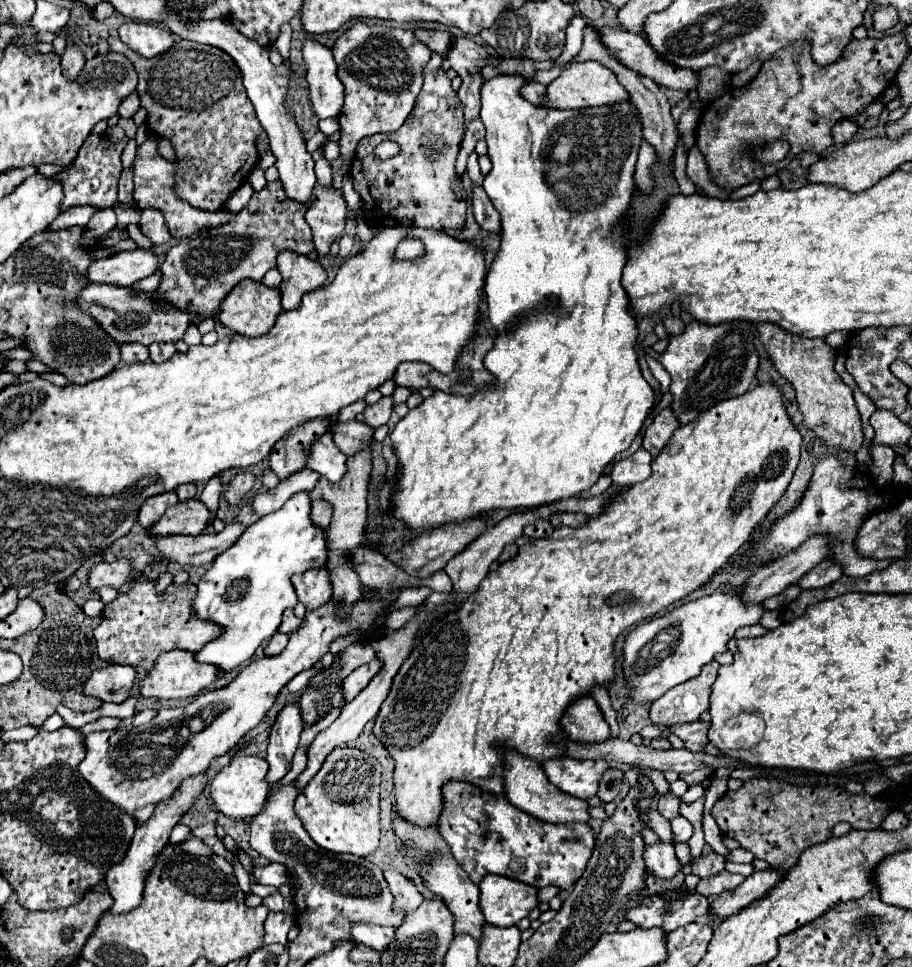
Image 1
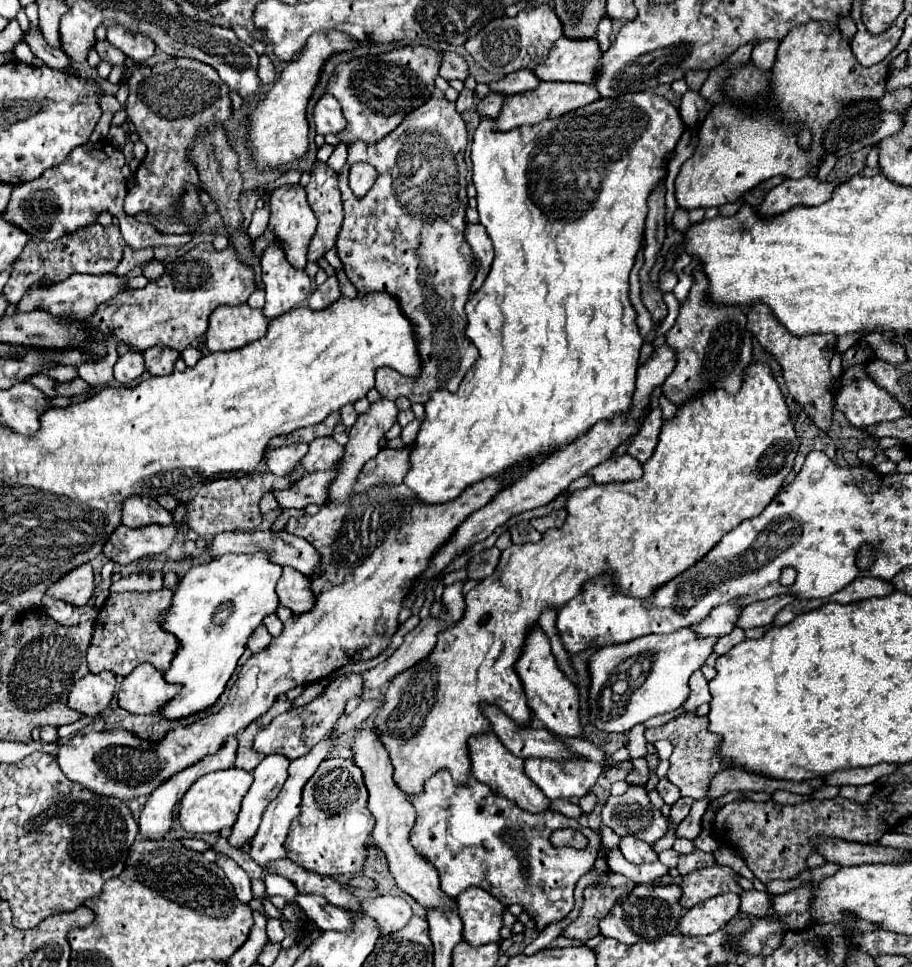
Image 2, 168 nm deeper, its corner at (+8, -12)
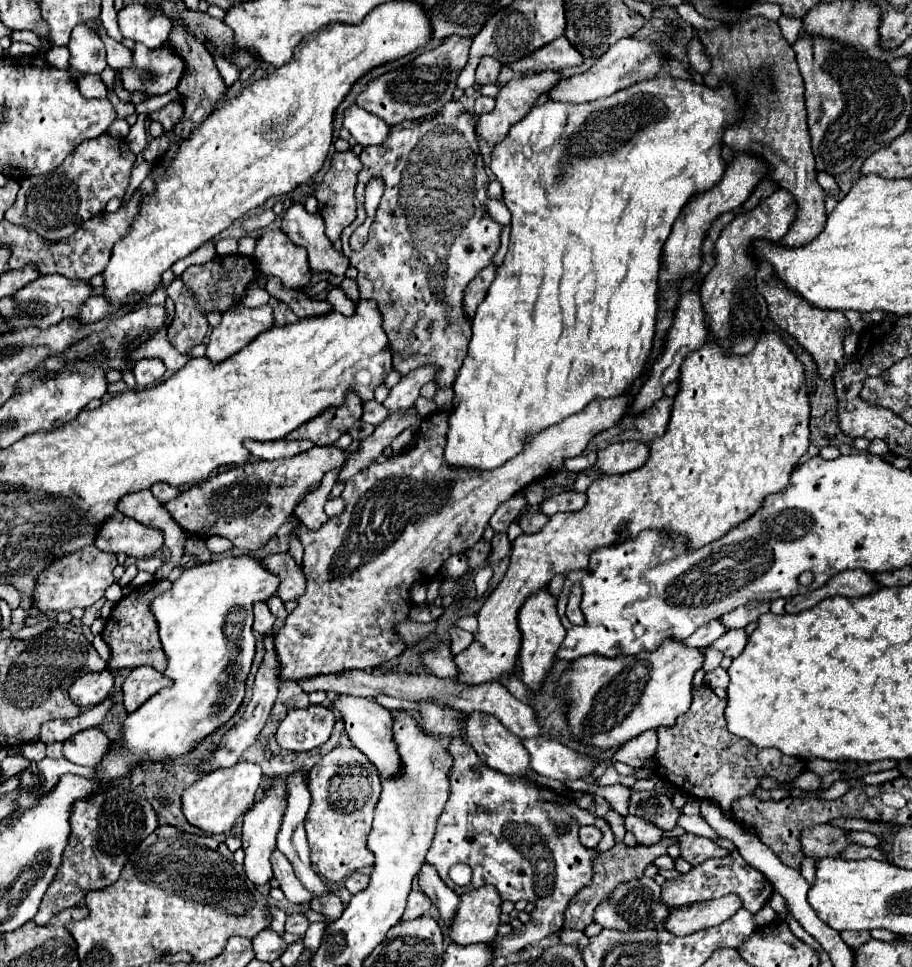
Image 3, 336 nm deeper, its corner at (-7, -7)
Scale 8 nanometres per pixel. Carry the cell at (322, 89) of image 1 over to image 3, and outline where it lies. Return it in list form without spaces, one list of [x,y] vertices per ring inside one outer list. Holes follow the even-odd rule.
[[[356,103],[346,109],[342,117],[342,125],[350,131],[350,135],[360,143],[360,145],[376,145],[382,143],[390,131],[390,127],[378,119],[376,115],[364,111]]]

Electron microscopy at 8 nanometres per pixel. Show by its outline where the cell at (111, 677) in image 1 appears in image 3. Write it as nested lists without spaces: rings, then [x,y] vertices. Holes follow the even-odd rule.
[[[104,669],[98,673],[82,675],[80,679],[76,679],[76,683],[70,687],[68,693],[76,705],[80,705],[82,709],[90,709],[108,699],[112,687],[114,687],[114,675],[108,669]]]

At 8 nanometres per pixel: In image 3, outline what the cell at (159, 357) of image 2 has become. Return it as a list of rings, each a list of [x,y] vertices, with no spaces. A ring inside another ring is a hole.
[[[176,277],[166,287],[166,295],[176,305],[174,321],[168,327],[168,341],[178,353],[188,355],[190,349],[204,343],[204,337],[208,333],[208,321],[204,315],[200,315],[200,309],[196,307],[192,295],[184,291],[184,283],[180,277]]]

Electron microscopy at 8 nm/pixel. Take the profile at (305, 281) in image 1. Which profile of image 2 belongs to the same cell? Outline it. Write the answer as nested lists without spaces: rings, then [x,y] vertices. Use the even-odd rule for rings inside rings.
[[[271,246],[261,254],[263,284],[267,292],[267,302],[263,314],[267,318],[277,318],[297,304],[305,302],[311,294],[311,278],[305,270],[295,270],[281,248]]]

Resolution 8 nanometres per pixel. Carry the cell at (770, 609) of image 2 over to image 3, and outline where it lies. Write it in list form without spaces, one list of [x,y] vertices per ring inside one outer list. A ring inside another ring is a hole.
[[[784,599],[772,601],[772,603],[746,603],[744,607],[738,607],[736,611],[730,611],[722,617],[722,623],[728,623],[730,629],[746,627],[748,623],[756,621],[764,613],[784,613]]]

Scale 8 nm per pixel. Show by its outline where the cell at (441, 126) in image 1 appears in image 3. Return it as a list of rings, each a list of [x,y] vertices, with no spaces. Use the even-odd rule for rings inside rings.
[[[452,99],[436,115],[416,119],[416,123],[400,123],[400,127],[390,127],[386,141],[364,147],[360,161],[362,171],[358,173],[356,185],[358,217],[360,211],[364,211],[364,185],[370,177],[380,175],[386,189],[366,245],[360,251],[352,251],[348,245],[350,229],[346,227],[340,237],[342,253],[358,269],[356,281],[360,287],[360,297],[378,301],[394,351],[394,369],[404,377],[418,367],[432,365],[438,369],[434,377],[436,387],[448,389],[468,357],[468,345],[472,339],[472,323],[464,311],[464,289],[484,267],[492,263],[492,257],[500,247],[502,231],[502,225],[492,221],[484,207],[488,199],[488,175],[476,137],[476,119],[460,101]]]

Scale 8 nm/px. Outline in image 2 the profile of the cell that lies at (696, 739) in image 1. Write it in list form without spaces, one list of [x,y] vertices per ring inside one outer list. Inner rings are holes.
[[[687,712],[687,714],[675,716],[665,726],[645,730],[645,738],[647,738],[649,744],[653,744],[657,740],[663,740],[663,738],[673,744],[673,754],[669,758],[671,766],[669,766],[669,772],[667,772],[667,780],[673,782],[679,788],[681,796],[687,796],[687,798],[693,798],[693,800],[705,798],[713,776],[723,772],[725,768],[731,768],[731,764],[725,762],[719,756],[719,744],[723,742],[723,738],[709,732],[707,724],[709,724],[707,716],[697,716],[695,712]]]

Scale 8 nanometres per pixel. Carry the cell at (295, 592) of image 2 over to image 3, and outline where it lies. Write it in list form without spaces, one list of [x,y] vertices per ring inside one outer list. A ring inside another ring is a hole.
[[[276,553],[266,557],[264,563],[268,569],[272,569],[272,573],[282,577],[280,591],[276,593],[282,601],[294,601],[306,593],[306,577],[290,553]]]

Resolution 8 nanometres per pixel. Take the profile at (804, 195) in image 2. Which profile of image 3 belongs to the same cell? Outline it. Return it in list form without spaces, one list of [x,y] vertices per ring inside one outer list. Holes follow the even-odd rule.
[[[780,187],[752,211],[734,217],[716,241],[716,265],[700,287],[700,299],[706,313],[708,333],[720,343],[726,355],[748,355],[756,347],[758,337],[764,333],[764,321],[768,317],[766,301],[756,287],[756,263],[750,257],[748,247],[754,239],[780,241],[796,221],[796,209],[794,195]]]

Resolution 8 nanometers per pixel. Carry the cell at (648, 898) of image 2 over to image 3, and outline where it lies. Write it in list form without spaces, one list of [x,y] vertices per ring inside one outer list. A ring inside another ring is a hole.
[[[640,877],[632,879],[632,883],[622,883],[612,899],[600,903],[600,907],[594,913],[594,921],[600,923],[604,929],[616,929],[616,931],[642,931],[642,929],[664,929],[664,923],[670,915],[672,907],[662,903],[662,889],[654,879]]]

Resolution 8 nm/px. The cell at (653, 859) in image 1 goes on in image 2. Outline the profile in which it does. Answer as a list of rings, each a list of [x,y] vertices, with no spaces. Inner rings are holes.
[[[623,836],[619,842],[619,848],[621,848],[625,860],[635,862],[635,864],[657,860],[657,854],[653,852],[653,848],[649,844],[645,844],[643,840],[637,840],[635,836]]]

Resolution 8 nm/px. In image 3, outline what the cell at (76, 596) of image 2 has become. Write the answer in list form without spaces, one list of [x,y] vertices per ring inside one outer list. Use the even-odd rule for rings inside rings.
[[[84,547],[84,551],[76,551],[76,555],[64,555],[64,559],[58,559],[44,571],[36,583],[36,605],[42,611],[70,611],[74,607],[90,607],[96,603],[104,591],[114,583],[114,567],[116,567],[116,555],[104,553],[96,547]]]

